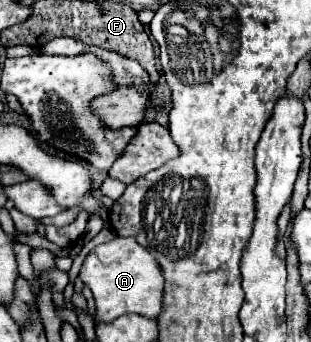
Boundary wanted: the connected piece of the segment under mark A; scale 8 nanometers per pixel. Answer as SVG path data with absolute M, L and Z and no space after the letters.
M116 237L92 249L80 269L80 279L90 287L96 301L96 319L110 323L128 313L156 319L162 313L164 275L158 261L136 243L134 237Z

